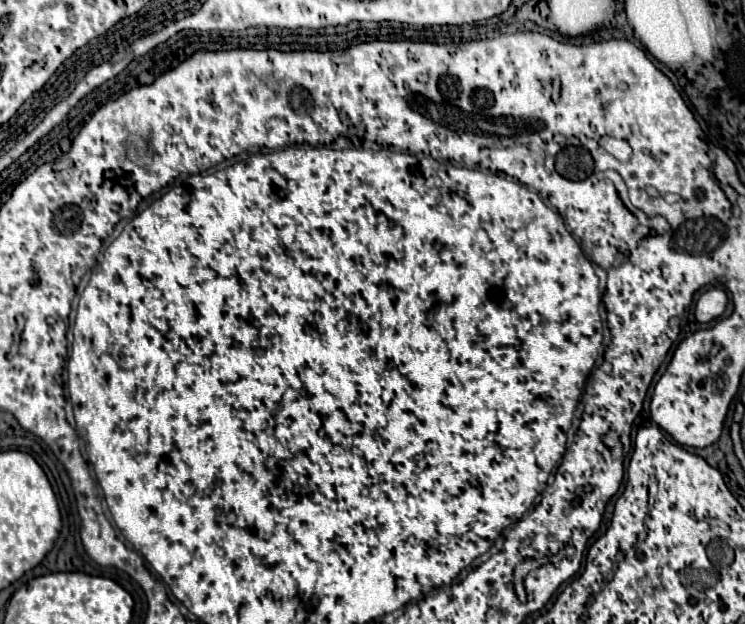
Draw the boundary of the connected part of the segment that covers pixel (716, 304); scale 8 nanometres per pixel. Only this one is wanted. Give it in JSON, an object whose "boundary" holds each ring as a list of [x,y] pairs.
{"boundary":[[[714,288],[714,290],[704,292],[698,298],[694,314],[696,314],[698,322],[712,322],[712,320],[722,316],[724,308],[726,308],[726,294],[724,294],[724,290]]]}

